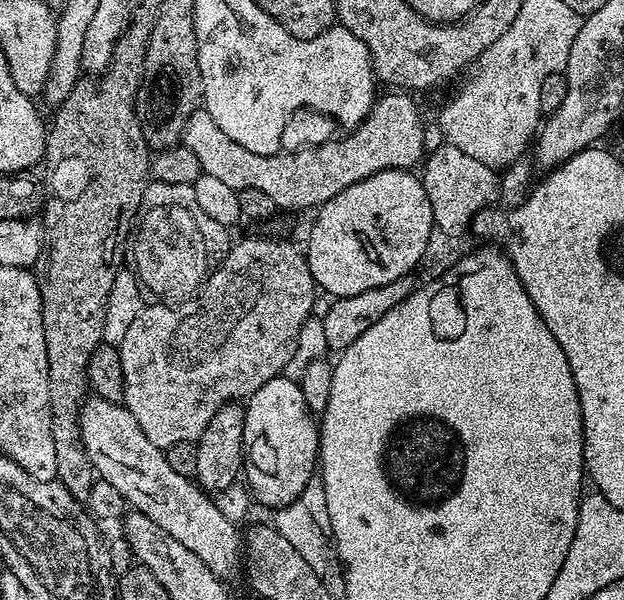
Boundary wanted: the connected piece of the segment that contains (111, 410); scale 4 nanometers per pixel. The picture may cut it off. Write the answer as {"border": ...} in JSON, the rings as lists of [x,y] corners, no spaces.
{"border":[[[92,396],[85,399],[80,405],[80,437],[84,443],[86,454],[90,458],[95,475],[101,480],[110,482],[110,486],[118,489],[122,494],[125,505],[131,506],[135,511],[146,514],[150,522],[162,526],[170,538],[178,538],[186,550],[198,554],[206,566],[221,580],[228,582],[236,571],[242,568],[242,532],[237,525],[230,522],[230,518],[224,517],[218,510],[216,501],[209,493],[205,492],[195,479],[177,474],[168,461],[165,449],[154,446],[146,434],[142,434],[142,426],[134,422],[134,414],[124,407],[123,403],[115,404],[104,400],[100,396]]]}

